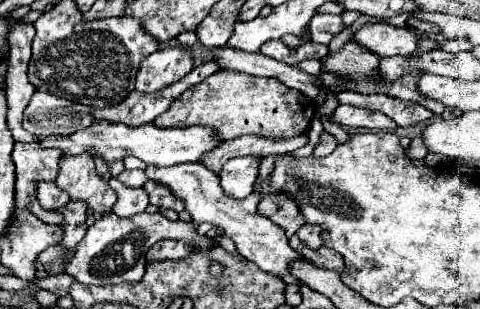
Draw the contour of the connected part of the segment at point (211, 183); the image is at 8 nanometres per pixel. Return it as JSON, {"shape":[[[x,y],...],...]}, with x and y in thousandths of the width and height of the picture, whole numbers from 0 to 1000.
{"shape":[[[377,528],[360,540],[319,540],[310,534],[302,547],[302,566],[315,586],[331,586],[344,605],[356,612],[356,625],[385,657],[385,683],[398,696],[398,715],[406,728],[415,722],[440,722],[448,735],[460,735],[465,754],[485,773],[494,812],[531,851],[540,871],[565,883],[565,890],[594,890],[602,877],[602,845],[627,838],[623,819],[615,819],[602,799],[602,780],[585,735],[577,735],[569,715],[548,702],[535,683],[535,657],[542,650],[544,592],[533,583],[529,592],[531,615],[510,644],[485,644],[473,638],[456,599],[456,573],[427,547],[419,528]]]}

